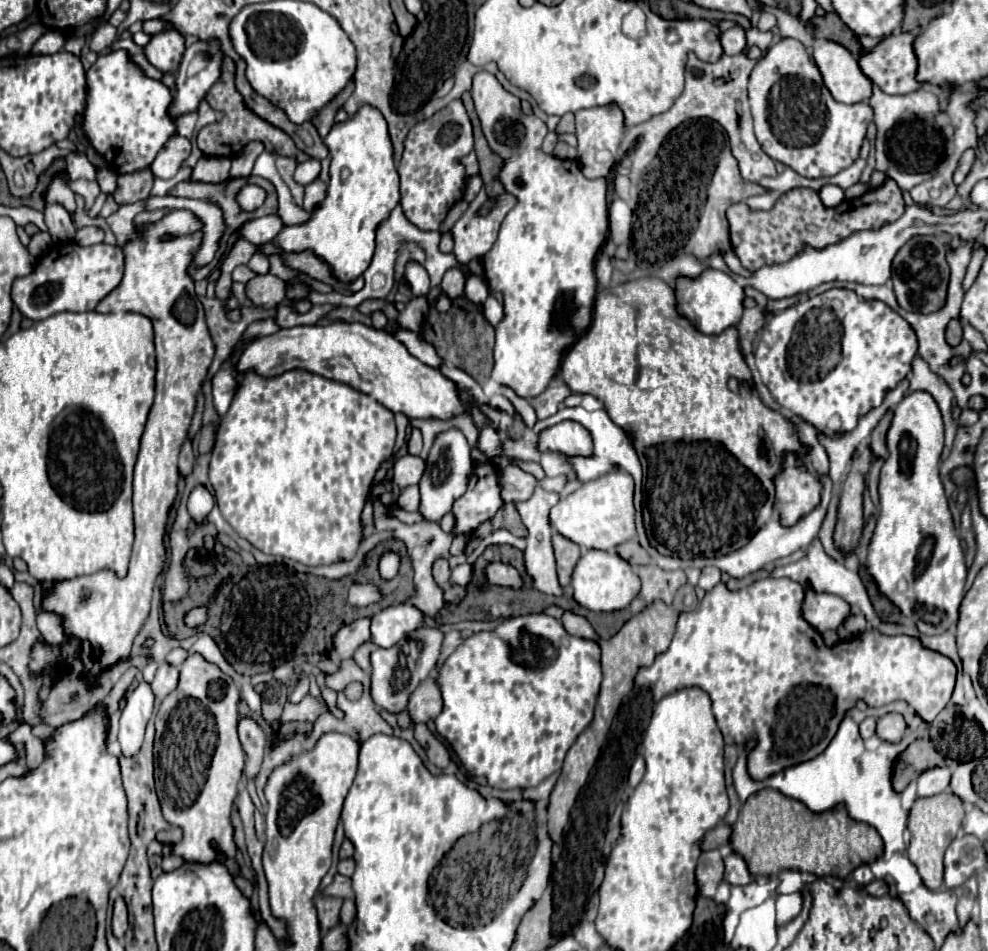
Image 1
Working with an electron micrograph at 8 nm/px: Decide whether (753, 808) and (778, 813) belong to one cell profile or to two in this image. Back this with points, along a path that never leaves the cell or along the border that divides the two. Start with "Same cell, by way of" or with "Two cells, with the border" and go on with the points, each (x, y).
Same cell, by way of (765, 809)

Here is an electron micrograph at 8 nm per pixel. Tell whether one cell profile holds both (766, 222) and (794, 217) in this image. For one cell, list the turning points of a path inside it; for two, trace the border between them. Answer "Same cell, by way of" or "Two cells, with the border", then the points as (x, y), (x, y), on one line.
Same cell, by way of (774, 232)

